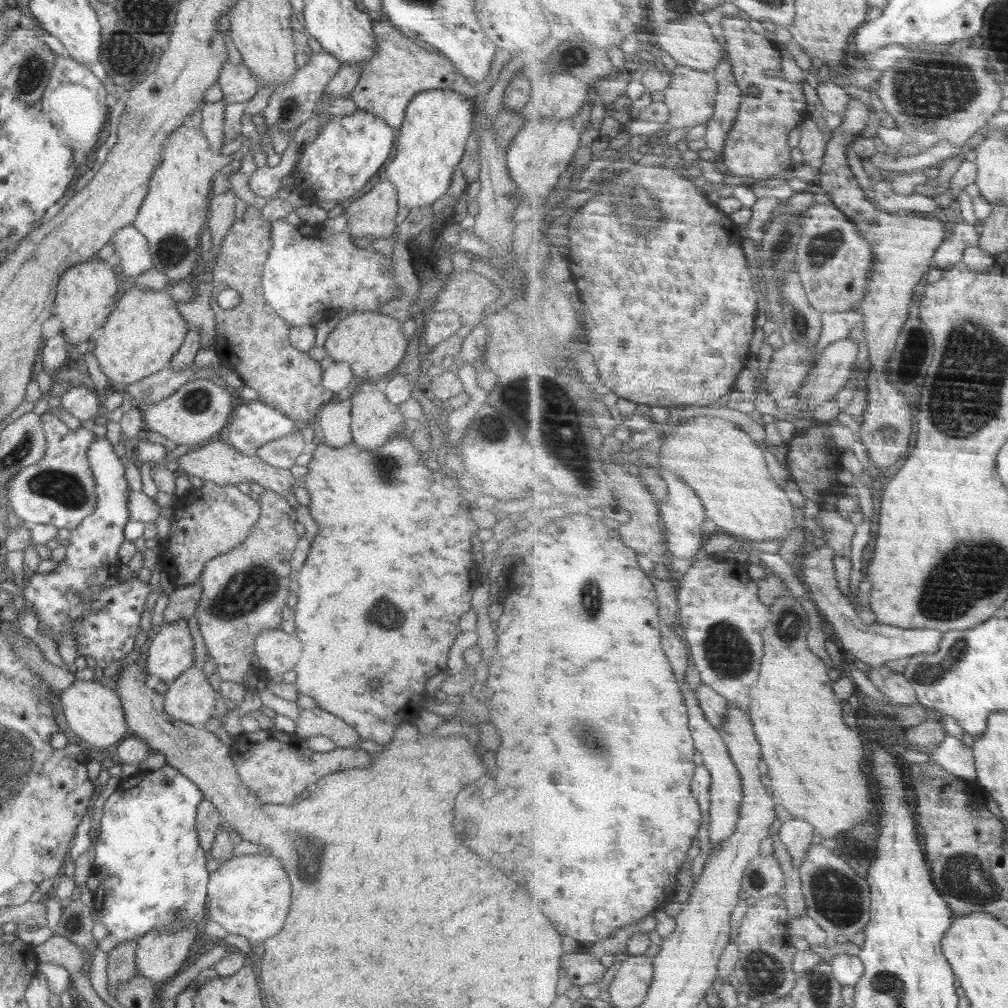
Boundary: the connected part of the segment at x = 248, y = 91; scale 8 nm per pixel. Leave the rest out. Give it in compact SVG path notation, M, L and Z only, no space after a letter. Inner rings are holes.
M226 61L221 69L217 83L223 92L224 103L246 103L256 94L259 84L243 62L232 64Z

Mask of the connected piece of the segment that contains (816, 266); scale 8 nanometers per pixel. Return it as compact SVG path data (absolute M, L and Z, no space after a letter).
M833 202L815 204L804 214L804 234L798 251L799 275L812 306L823 312L848 311L868 294L875 254L858 225Z

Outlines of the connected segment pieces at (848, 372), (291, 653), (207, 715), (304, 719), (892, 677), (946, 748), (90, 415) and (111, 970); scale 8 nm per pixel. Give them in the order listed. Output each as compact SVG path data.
M849 338L831 344L799 390L799 404L793 411L808 409L812 405L818 408L835 400L856 373L858 352L858 344Z
M282 628L259 632L254 648L268 679L293 670L301 655L300 644L295 633L286 633Z
M192 665L176 680L167 683L168 690L163 695L164 710L173 718L195 727L205 727L205 724L214 721L217 696L210 685L211 678L202 671L202 668Z
M318 705L299 710L298 720L293 724L300 737L327 736L340 748L364 748L361 736L349 724Z
M887 666L884 668L871 667L872 670L868 678L891 700L900 704L916 704L920 702L917 690L912 686L904 672L894 672L894 670L890 670Z
M948 735L938 748L922 752L930 754L928 764L942 766L950 774L956 774L956 776L978 783L975 751L970 746L966 746L964 740L960 737Z
M84 386L71 387L60 398L61 407L80 421L94 419L102 403L94 389Z
M124 941L118 943L108 955L107 978L108 992L116 996L115 990L125 982L128 982L132 976L136 975L137 941Z

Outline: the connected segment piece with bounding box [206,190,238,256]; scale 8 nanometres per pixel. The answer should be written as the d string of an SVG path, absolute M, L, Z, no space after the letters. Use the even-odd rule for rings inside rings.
M232 190L220 195L211 195L209 204L209 219L206 224L211 231L213 242L213 254L219 254L219 244L223 241L223 236L228 232L229 226L236 220L234 211L236 210L237 196Z

